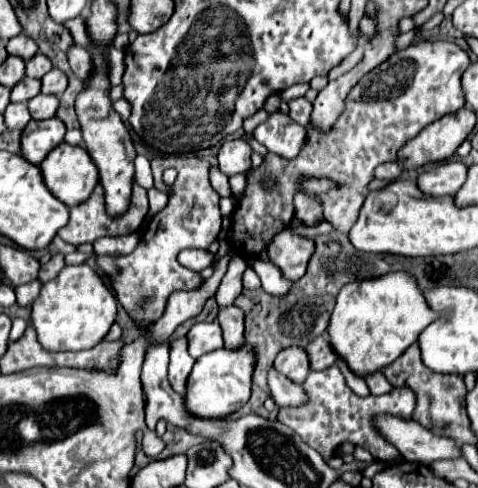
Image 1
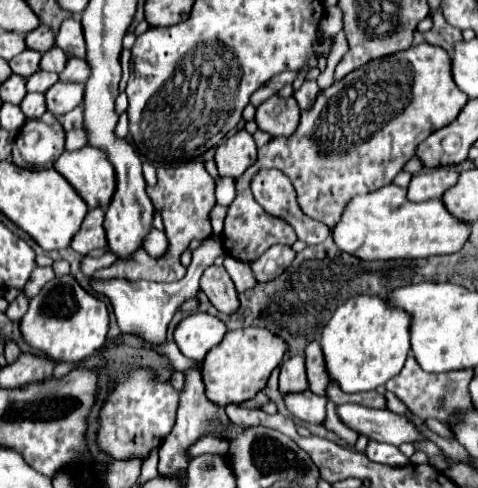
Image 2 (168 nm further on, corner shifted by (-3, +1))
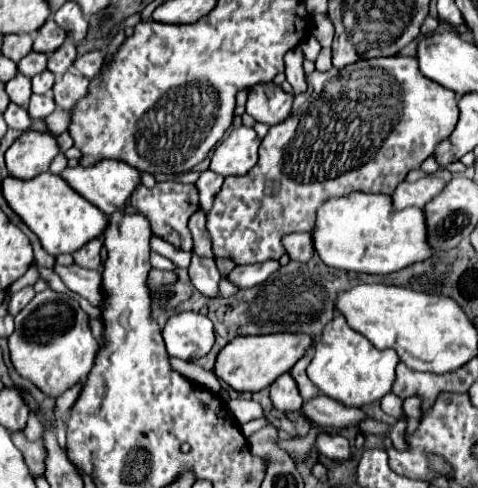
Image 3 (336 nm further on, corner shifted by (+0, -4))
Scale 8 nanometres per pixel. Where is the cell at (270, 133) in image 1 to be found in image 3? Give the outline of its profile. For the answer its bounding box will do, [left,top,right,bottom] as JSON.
[247,81,293,125]

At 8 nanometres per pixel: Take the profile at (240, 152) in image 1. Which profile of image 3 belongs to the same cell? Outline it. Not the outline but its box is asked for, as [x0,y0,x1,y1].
[211,125,259,177]

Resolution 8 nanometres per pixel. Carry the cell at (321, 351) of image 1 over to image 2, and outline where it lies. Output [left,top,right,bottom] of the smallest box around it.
[306,342,330,396]

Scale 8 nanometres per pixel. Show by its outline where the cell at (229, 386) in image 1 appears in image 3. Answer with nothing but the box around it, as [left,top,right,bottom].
[215,333,313,391]

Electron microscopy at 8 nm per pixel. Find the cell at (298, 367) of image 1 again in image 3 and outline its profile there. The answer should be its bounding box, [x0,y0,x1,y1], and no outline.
[269,375,301,413]

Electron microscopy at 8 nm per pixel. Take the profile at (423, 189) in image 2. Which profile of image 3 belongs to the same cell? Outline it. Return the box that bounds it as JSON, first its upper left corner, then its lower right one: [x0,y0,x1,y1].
[391,175,445,209]

